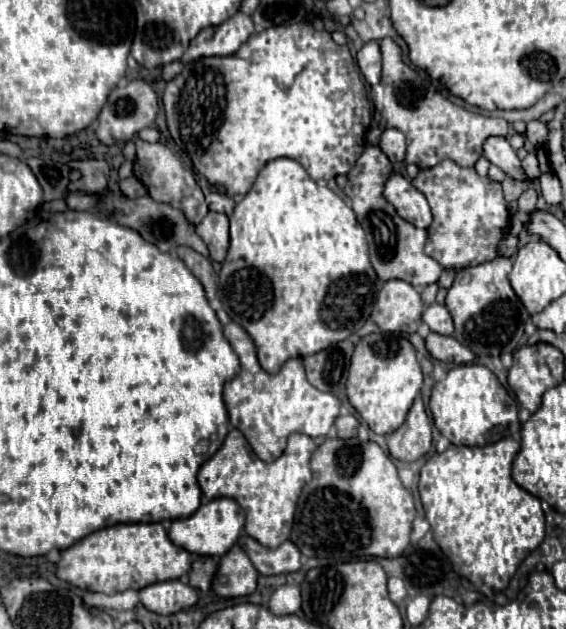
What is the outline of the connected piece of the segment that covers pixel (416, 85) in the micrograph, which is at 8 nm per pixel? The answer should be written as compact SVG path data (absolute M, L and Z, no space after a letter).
M381 39L383 55L383 75L381 85L385 87L385 99L379 105L381 127L395 127L407 137L407 163L415 163L421 169L437 165L441 159L453 159L461 167L473 167L483 153L483 143L487 137L507 137L509 123L505 119L483 117L479 113L467 111L445 99L435 87L423 85L417 71L401 59L401 49L389 39Z

